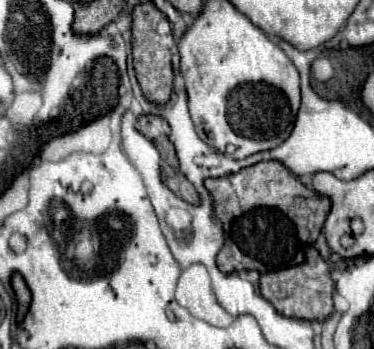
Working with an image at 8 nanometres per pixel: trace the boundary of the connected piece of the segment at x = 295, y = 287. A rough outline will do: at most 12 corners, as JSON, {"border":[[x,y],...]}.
{"border":[[304,264],[260,278],[278,314],[306,320],[334,310],[330,266]]}

